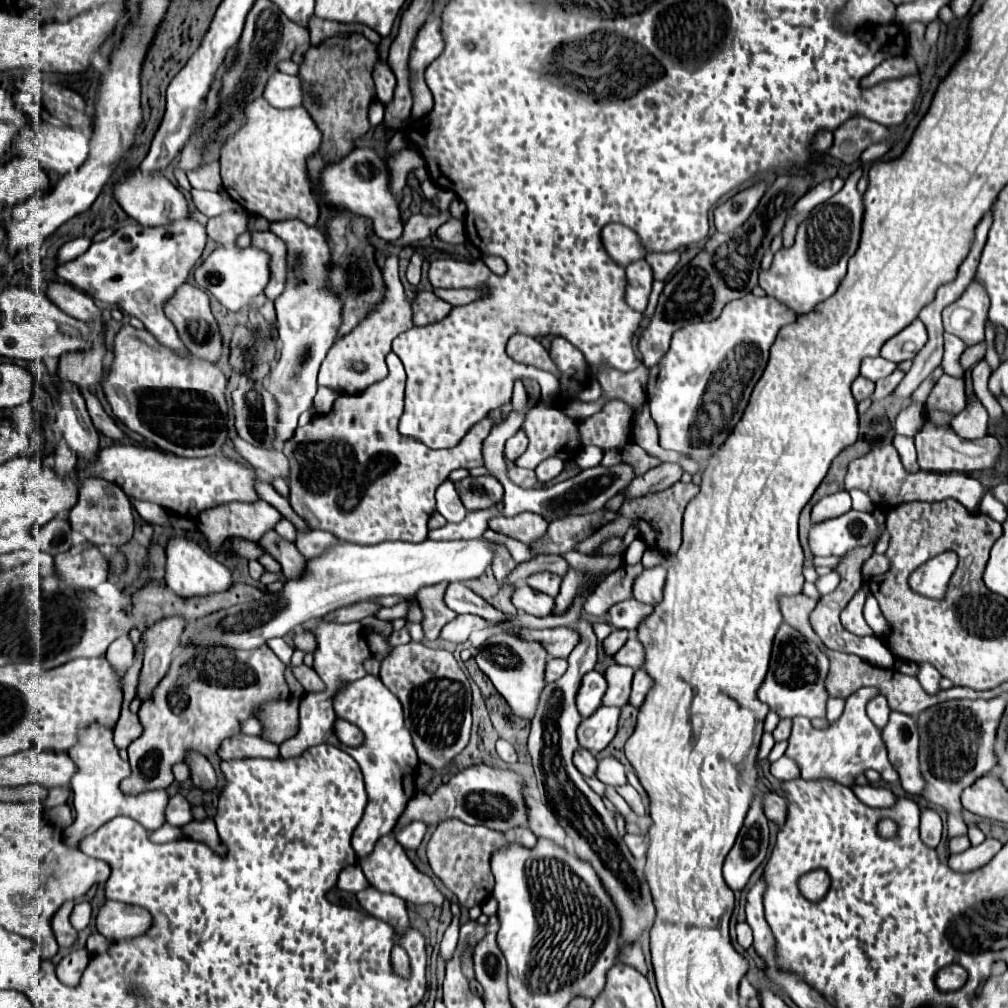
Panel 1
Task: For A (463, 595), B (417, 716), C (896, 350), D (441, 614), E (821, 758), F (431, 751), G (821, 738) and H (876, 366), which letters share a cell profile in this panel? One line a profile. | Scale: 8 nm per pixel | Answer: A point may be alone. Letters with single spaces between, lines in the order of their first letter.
A
B F
C
D
E G
H

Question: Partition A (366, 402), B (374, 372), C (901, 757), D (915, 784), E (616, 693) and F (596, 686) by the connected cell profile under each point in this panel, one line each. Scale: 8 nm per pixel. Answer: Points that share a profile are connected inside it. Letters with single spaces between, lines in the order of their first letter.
A
B
C D
E
F

